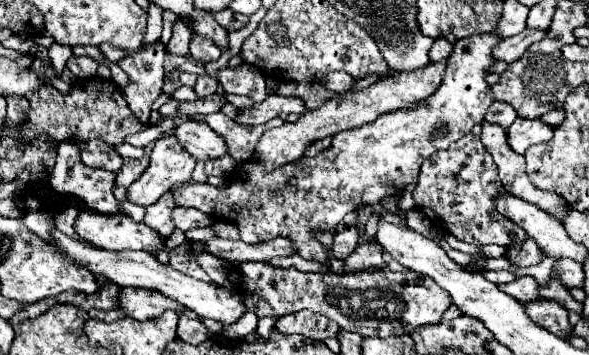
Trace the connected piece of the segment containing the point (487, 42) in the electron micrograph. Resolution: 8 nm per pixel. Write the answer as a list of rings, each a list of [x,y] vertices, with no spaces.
[[[497,32],[493,34],[479,34],[479,36],[469,36],[461,38],[455,42],[453,52],[447,60],[447,70],[441,82],[441,88],[425,98],[421,104],[415,108],[403,108],[397,112],[387,112],[379,116],[373,124],[365,124],[361,128],[353,128],[349,132],[339,132],[333,136],[333,144],[317,154],[315,158],[302,156],[299,160],[279,168],[275,172],[265,172],[257,160],[247,160],[243,164],[237,164],[235,172],[231,174],[229,182],[225,182],[221,188],[215,186],[201,186],[201,184],[177,184],[173,186],[173,194],[177,200],[177,206],[191,206],[197,210],[203,210],[215,218],[219,214],[237,224],[241,232],[241,240],[249,244],[273,240],[277,236],[293,240],[295,250],[307,258],[307,260],[319,260],[319,262],[329,262],[327,252],[321,246],[319,240],[315,240],[313,230],[331,230],[335,232],[337,224],[345,218],[345,214],[355,212],[361,204],[379,204],[383,196],[395,196],[399,194],[407,184],[417,182],[421,162],[429,158],[435,150],[445,150],[453,142],[457,142],[461,136],[469,134],[475,124],[483,122],[485,112],[489,106],[495,102],[491,86],[487,84],[489,68],[497,62],[493,60],[493,48],[501,42],[501,36]]]

